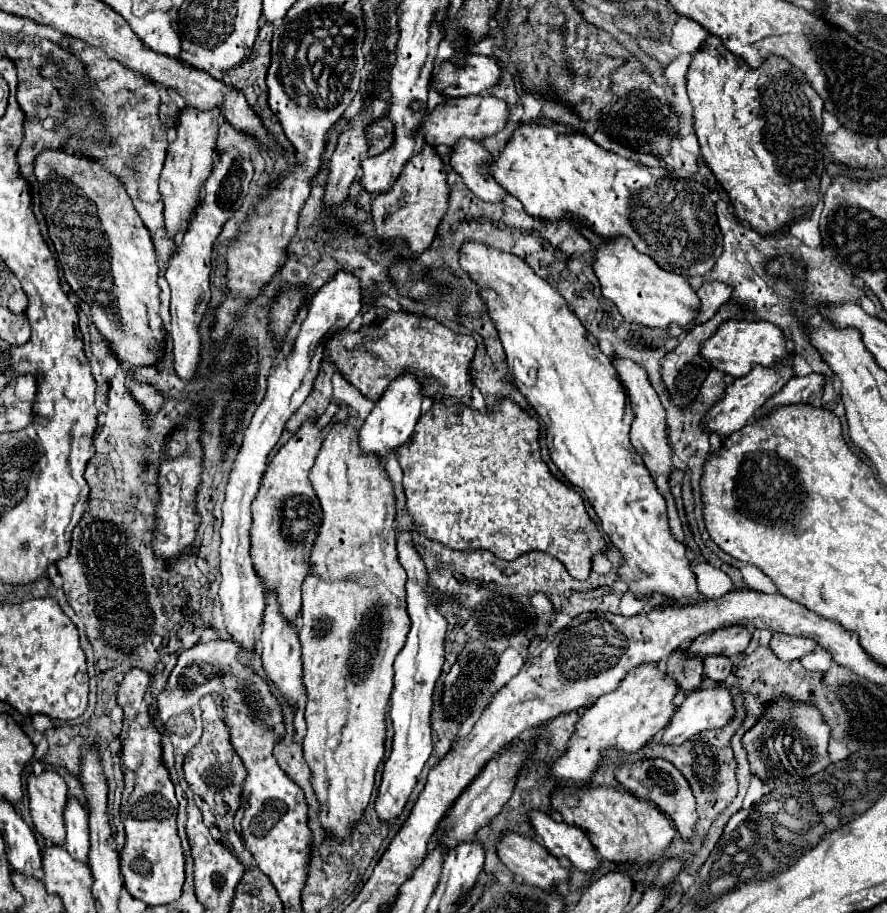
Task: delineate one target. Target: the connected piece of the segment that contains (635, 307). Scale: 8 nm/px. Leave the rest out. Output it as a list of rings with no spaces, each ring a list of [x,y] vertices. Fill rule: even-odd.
[[[610,238],[594,250],[592,270],[600,282],[604,298],[612,300],[628,322],[666,330],[672,322],[692,324],[700,308],[700,300],[692,286],[672,272],[662,270],[652,258],[640,254],[628,238]]]

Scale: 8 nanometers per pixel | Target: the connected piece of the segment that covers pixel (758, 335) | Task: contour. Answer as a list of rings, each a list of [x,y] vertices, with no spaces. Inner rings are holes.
[[[728,320],[718,326],[716,334],[712,338],[704,340],[702,344],[702,358],[716,370],[730,374],[734,378],[746,376],[752,368],[752,364],[760,366],[776,366],[780,358],[786,358],[790,354],[788,340],[782,330],[778,330],[774,324],[762,322],[762,320]]]

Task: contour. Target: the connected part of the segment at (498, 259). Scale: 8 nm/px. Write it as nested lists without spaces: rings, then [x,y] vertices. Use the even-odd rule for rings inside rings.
[[[468,240],[460,246],[460,268],[468,272],[472,282],[476,282],[478,286],[478,294],[504,346],[510,378],[514,380],[516,388],[524,394],[526,402],[548,426],[546,444],[550,448],[552,462],[560,468],[560,472],[570,484],[584,492],[584,496],[588,498],[588,502],[592,504],[602,522],[604,534],[622,552],[624,562],[618,570],[620,580],[628,584],[628,590],[634,596],[640,596],[644,592],[658,592],[670,598],[672,604],[676,604],[678,598],[694,600],[698,596],[696,576],[686,558],[684,544],[680,544],[668,528],[666,504],[652,480],[658,474],[666,476],[672,474],[672,448],[668,446],[668,438],[664,434],[666,412],[654,388],[648,382],[646,370],[638,362],[632,362],[628,358],[620,356],[608,358],[606,354],[602,354],[596,338],[592,338],[592,334],[586,332],[582,322],[572,314],[572,310],[564,302],[564,298],[546,280],[538,278],[522,258],[500,252],[488,244]]]

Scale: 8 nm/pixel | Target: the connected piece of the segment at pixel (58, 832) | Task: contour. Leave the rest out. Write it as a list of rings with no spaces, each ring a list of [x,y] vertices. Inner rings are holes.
[[[44,770],[42,774],[28,776],[28,798],[34,828],[54,844],[64,842],[64,820],[62,810],[68,800],[68,790],[64,778],[54,770]]]

